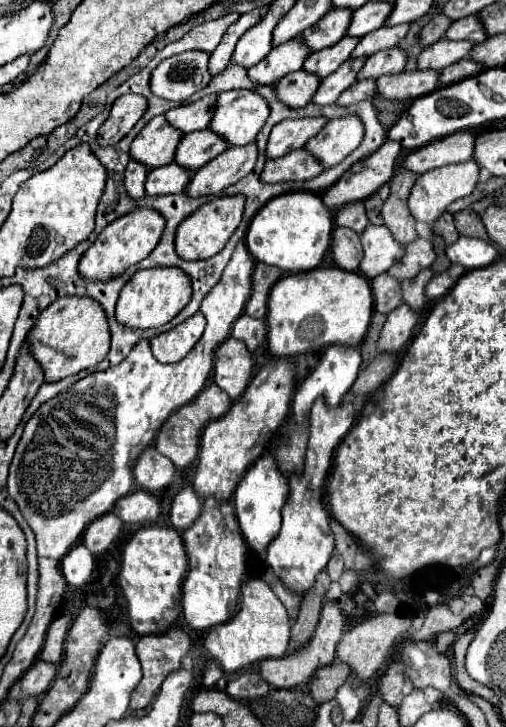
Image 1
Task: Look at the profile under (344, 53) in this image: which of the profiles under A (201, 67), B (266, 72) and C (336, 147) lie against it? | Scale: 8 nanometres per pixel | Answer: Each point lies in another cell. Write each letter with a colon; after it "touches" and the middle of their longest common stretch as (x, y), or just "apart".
A: apart
B: touches (305, 60)
C: apart

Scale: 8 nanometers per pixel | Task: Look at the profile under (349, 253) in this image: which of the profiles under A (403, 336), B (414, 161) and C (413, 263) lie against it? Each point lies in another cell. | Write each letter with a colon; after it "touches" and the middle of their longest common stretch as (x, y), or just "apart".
A: apart
B: apart
C: apart

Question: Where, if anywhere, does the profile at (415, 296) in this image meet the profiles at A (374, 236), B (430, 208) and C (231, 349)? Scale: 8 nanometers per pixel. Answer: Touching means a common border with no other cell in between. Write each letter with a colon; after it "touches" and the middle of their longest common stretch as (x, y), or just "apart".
A: apart
B: apart
C: apart

